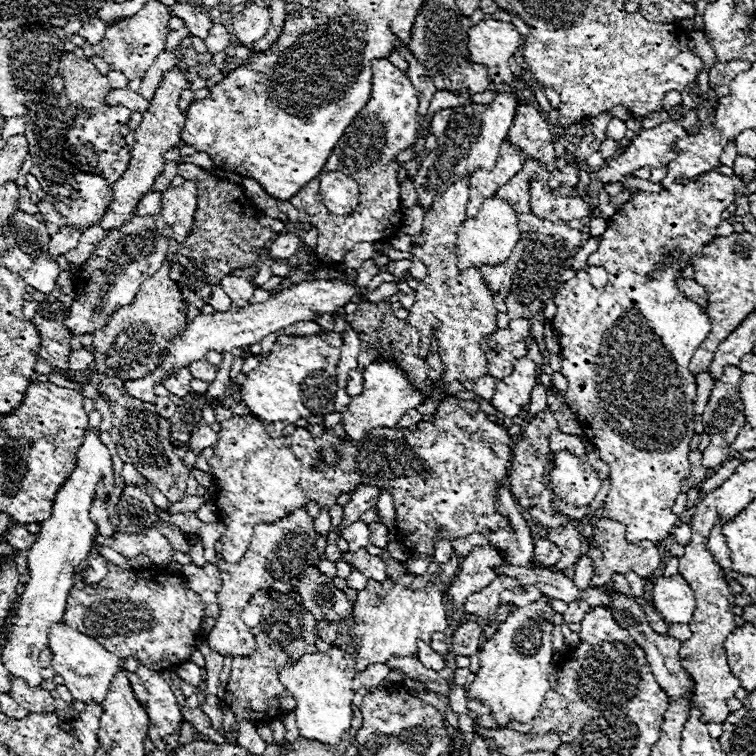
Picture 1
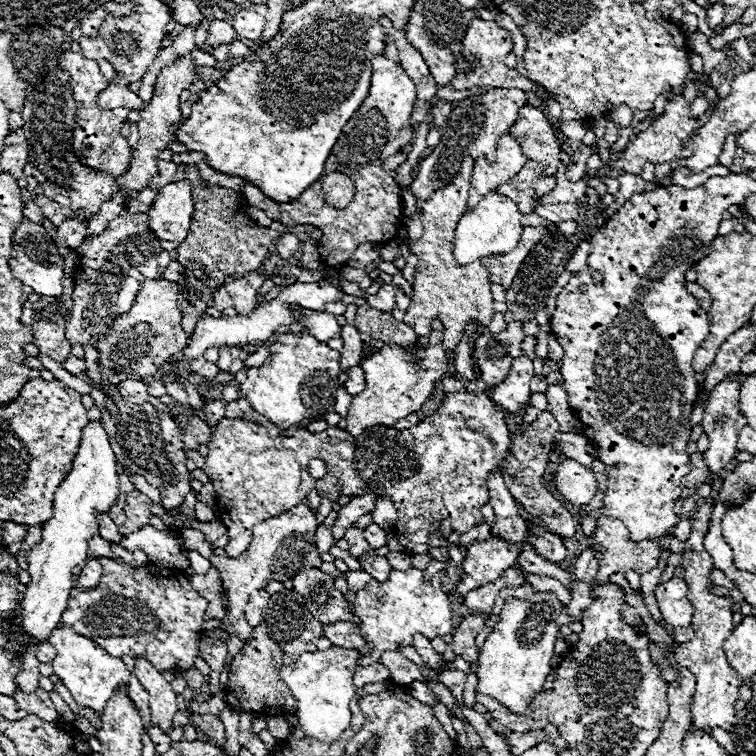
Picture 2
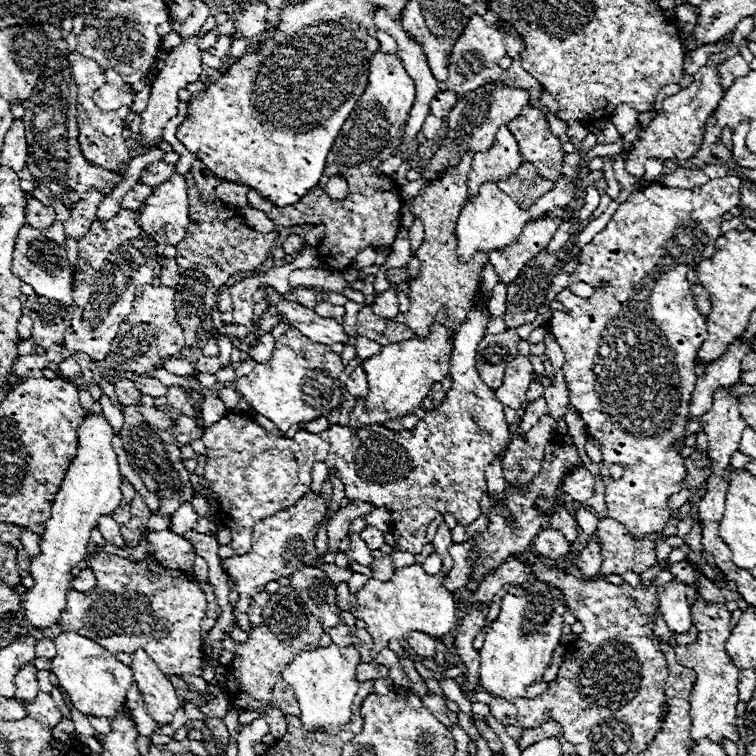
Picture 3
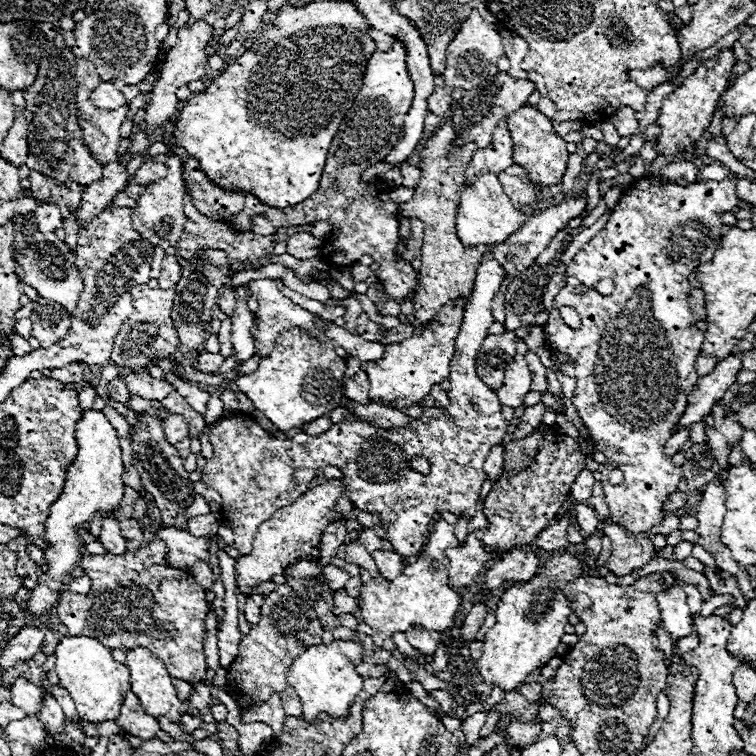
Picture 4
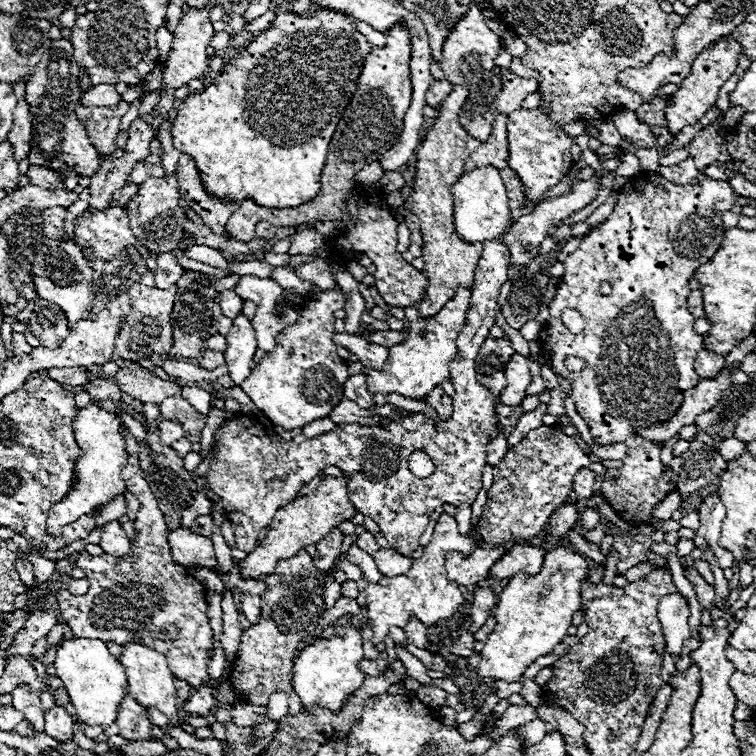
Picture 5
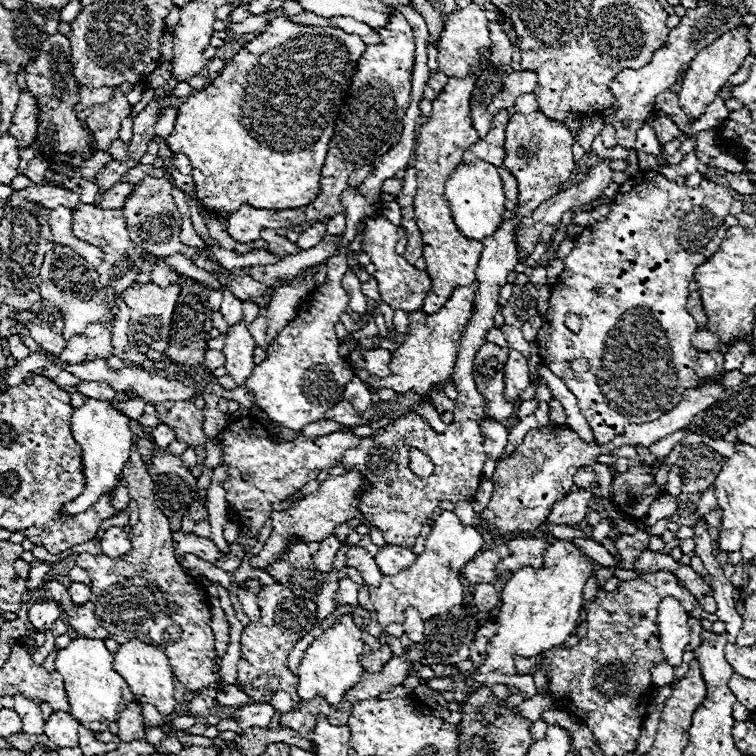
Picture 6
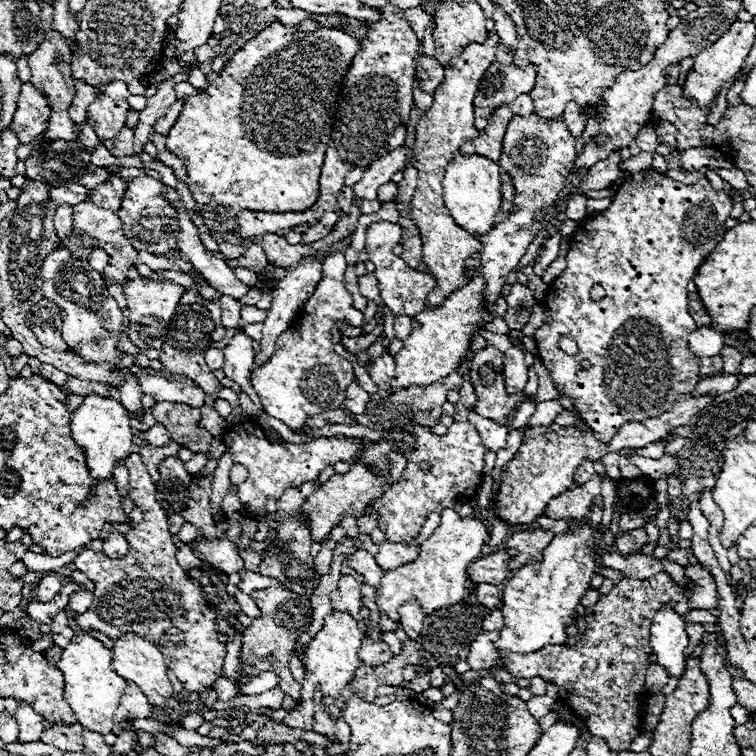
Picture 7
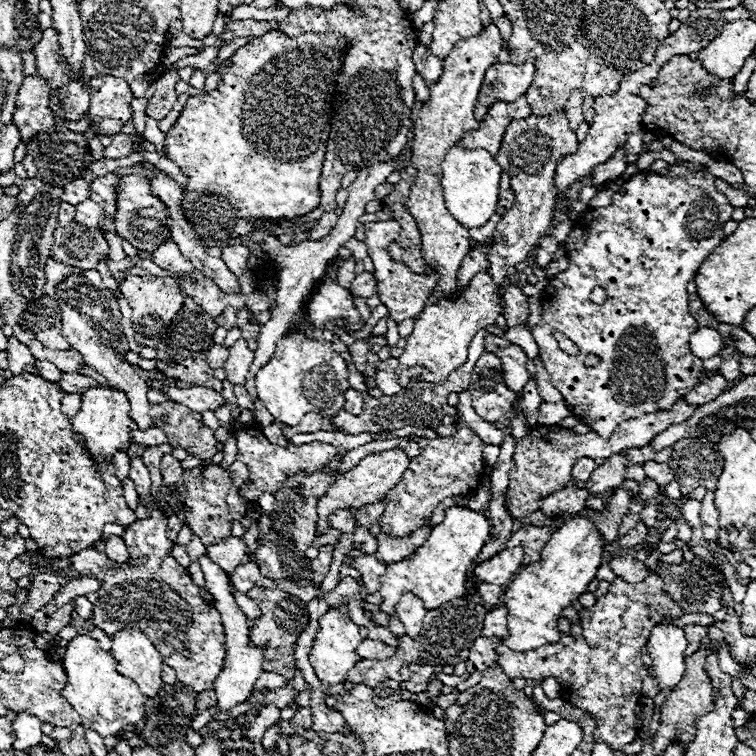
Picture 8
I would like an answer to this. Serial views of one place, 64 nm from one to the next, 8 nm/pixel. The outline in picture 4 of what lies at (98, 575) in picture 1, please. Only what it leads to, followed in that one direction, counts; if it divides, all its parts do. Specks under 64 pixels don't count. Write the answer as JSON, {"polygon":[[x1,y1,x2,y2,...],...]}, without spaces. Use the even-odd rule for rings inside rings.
{"polygon":[[82,574,80,578,74,578,74,580,68,584,68,590,72,590,72,592,88,592,90,586,92,586,90,578,88,578,86,574]]}

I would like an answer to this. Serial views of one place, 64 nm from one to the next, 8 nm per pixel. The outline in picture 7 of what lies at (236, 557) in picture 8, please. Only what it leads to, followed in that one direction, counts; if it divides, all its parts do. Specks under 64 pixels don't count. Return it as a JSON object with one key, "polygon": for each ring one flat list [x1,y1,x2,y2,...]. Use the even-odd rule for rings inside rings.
{"polygon":[[220,538,216,542,200,540,200,542,196,542,196,550,202,554,202,558,206,562,214,564,216,568,220,568,226,574,234,574,244,566,242,558,236,552,234,542,230,542,228,538]]}

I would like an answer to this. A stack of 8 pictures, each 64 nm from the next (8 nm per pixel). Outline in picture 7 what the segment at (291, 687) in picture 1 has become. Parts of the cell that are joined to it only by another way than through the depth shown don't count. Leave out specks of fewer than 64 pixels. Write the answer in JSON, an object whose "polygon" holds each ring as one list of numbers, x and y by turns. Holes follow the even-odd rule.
{"polygon":[[334,610,330,616,326,616,322,630,312,638,304,654,304,684,300,690,301,700,312,699,314,690,320,690,324,696,330,698,340,698,340,692,352,682,356,668,362,666,362,660,358,658,358,648,362,644,362,638,366,638,366,634,358,628,356,620,348,612]]}

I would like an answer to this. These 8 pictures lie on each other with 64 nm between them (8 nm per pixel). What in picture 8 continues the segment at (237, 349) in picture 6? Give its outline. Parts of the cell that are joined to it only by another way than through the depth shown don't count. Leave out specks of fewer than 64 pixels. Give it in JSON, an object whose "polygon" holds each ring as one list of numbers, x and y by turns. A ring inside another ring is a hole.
{"polygon":[[240,338,236,340,230,348,228,348,228,360,224,364,226,370,226,380,232,384,246,384,246,376,248,376,248,366,254,360,254,352,248,348,246,340],[257,399,254,402,254,405,255,405,256,411,258,411,258,412,255,412,255,419,256,419,256,422,259,424,259,426,261,428,265,428,269,424,272,424,274,421,274,418,268,412,263,402]]}

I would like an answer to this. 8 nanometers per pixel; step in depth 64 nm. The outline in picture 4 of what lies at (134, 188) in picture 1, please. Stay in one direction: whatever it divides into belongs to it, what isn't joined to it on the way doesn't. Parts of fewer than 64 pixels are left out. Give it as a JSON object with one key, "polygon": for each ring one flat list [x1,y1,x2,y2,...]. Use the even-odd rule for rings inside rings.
{"polygon":[[204,20,196,22,192,28,180,28,178,30,178,42,166,54,166,60,162,64,156,86,150,92,150,102,148,102,146,116,144,116,144,130,156,132,158,128,162,128,164,122,168,122,168,118,172,118,178,112,178,108,176,108,178,106,176,90,180,86,186,86,192,80,200,80,206,74,206,58,208,58,206,42,208,42,210,36,212,36,212,28]]}

